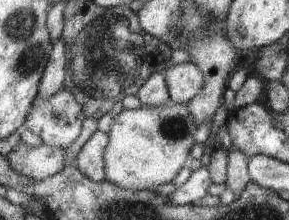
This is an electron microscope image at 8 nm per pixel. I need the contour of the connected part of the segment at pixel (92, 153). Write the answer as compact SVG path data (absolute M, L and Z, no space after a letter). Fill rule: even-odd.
M96 131L80 149L73 165L78 166L91 181L107 179L107 149L111 143L109 134Z

